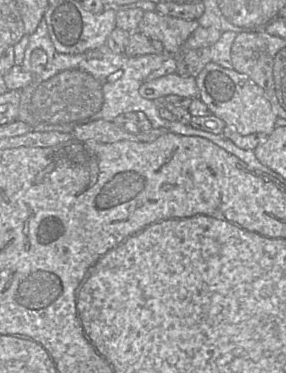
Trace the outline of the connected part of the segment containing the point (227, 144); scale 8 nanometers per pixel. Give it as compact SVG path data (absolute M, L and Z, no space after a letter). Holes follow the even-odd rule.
M43 18L40 21L40 23L39 23L37 29L35 30L35 32L29 36L29 44L28 44L28 46L26 48L26 51L25 51L25 57L24 57L24 61L22 63L22 67L23 67L24 71L31 72L34 75L34 80L27 87L25 87L25 88L20 90L21 100L20 100L18 119L17 120L18 121L22 121L22 122L28 124L29 126L31 126L33 131L42 131L42 132L45 132L45 131L58 131L58 132L62 132L62 133L71 133L76 126L81 125L81 124L90 123L90 122L98 120L98 119L103 119L103 120L106 120L106 121L113 121L120 114L127 113L127 112L138 112L139 111L139 112L143 112L145 114L147 119L150 121L153 129L165 127L165 128L168 129L169 132L175 133L175 134L178 134L178 135L197 136L197 137L205 138L205 139L209 140L210 142L212 142L213 144L215 144L216 146L218 146L218 147L222 148L223 150L225 150L226 152L230 153L231 155L237 157L238 159L243 161L245 164L247 164L249 167L254 168L255 170L258 170L260 172L268 172L269 168L267 168L266 166L262 165L257 160L253 150L244 150L244 149L238 148L229 139L224 138L222 133L220 133L220 134L213 134L213 133L209 133L209 132L206 132L206 131L201 131L201 130L194 129L189 124L188 125L184 125L184 124L179 123L178 121L167 121L165 119L162 119L159 116L159 108L160 107L157 104L157 101L155 101L155 100L148 100L148 99L144 99L143 97L141 97L141 95L139 94L139 88L146 81L146 78L153 71L159 69L162 66L162 64L167 59L169 59L170 57L175 57L175 56L169 55L166 52L164 52L162 54L149 54L149 55L143 55L143 56L135 57L135 58L130 58L126 54L115 54L115 53L113 53L106 45L103 46L103 47L94 49L94 50L90 50L90 51L81 53L81 54L64 54L64 53L59 53L59 52L56 51L56 49L55 49L55 47L54 47L53 43L52 43L52 40L51 40L49 32L48 32L47 22ZM36 49L42 49L42 50L44 50L46 52L47 63L45 65L35 65L34 66L32 64L32 62L31 62L32 52L34 50L36 50Z

